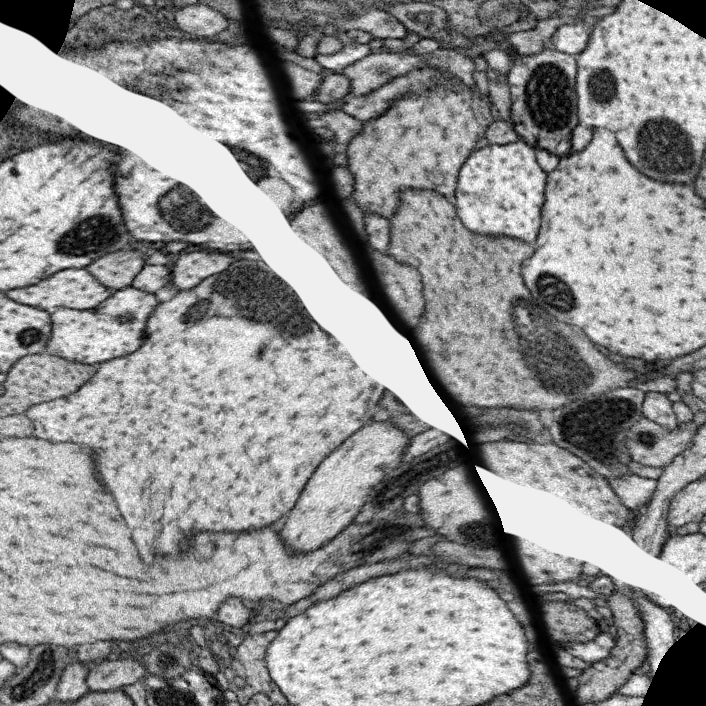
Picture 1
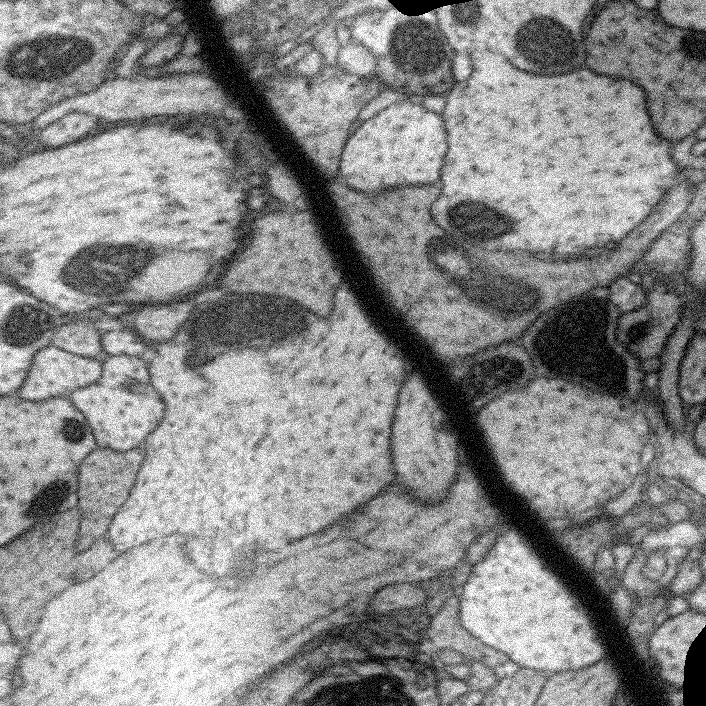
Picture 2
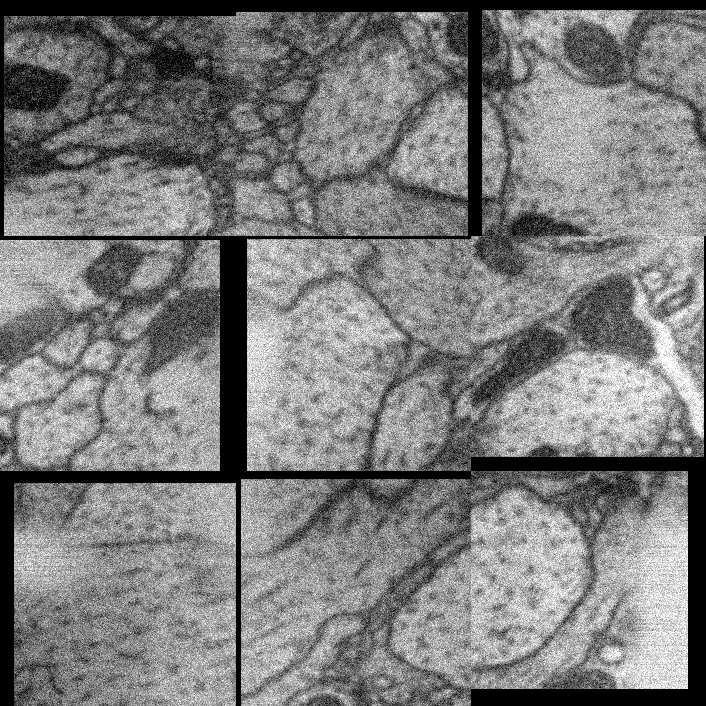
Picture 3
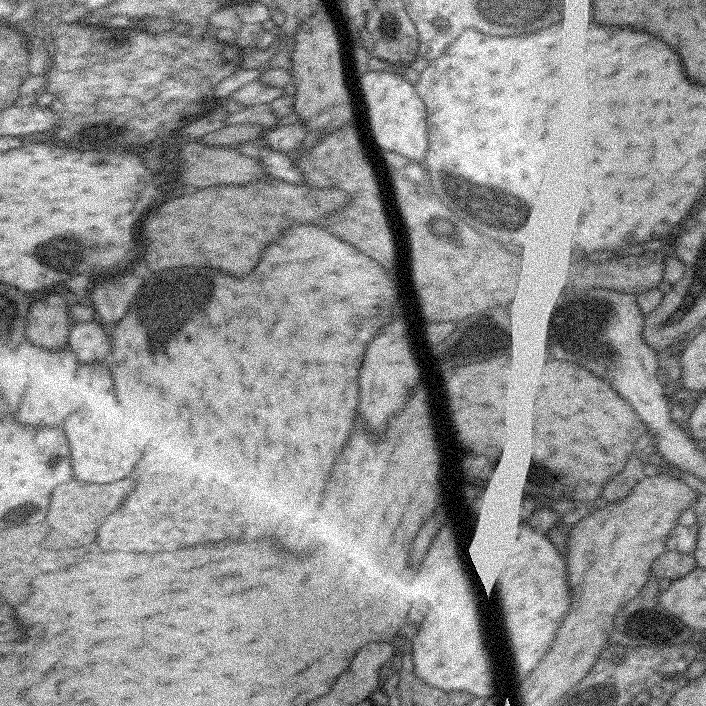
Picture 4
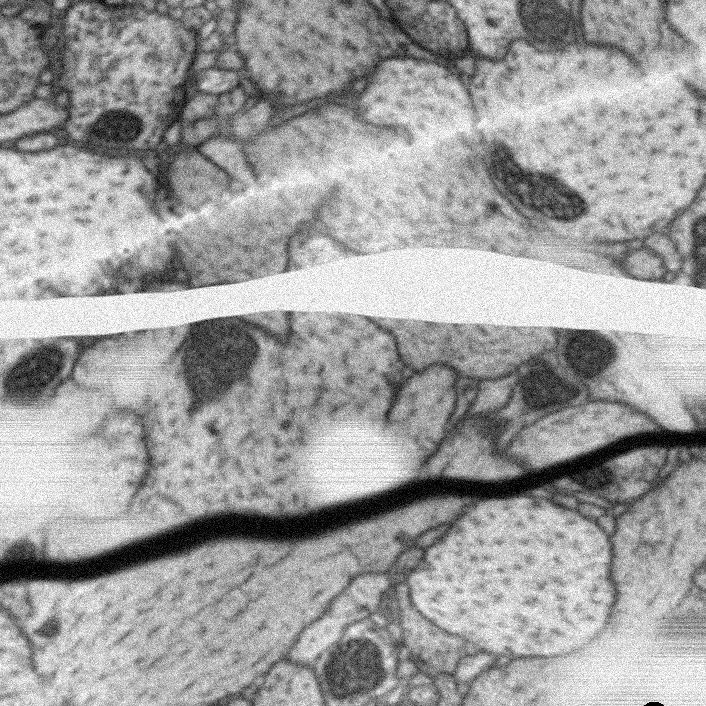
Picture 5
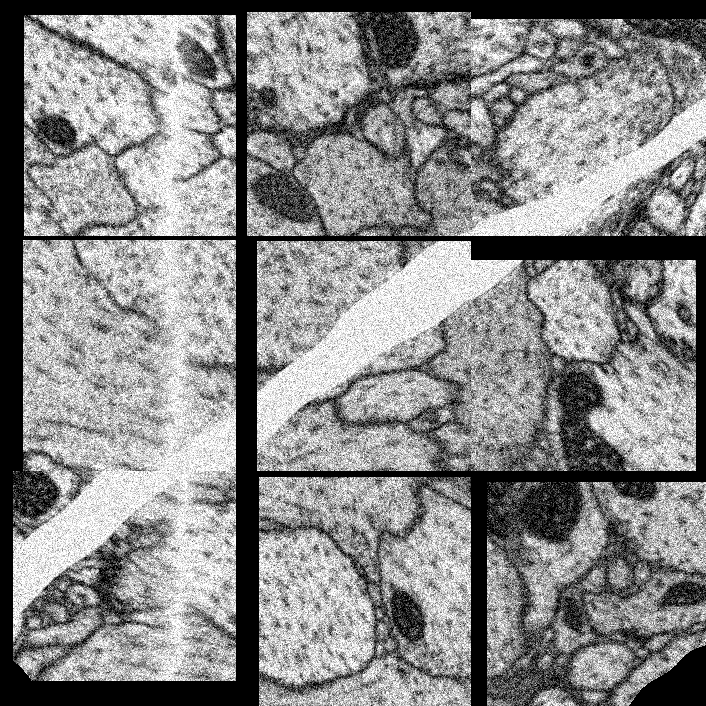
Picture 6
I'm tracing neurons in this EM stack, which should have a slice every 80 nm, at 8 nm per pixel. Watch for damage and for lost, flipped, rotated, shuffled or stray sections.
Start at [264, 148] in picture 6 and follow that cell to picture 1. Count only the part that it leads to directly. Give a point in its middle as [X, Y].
[191, 268]

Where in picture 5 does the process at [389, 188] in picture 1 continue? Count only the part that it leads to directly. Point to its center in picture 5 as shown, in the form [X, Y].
[301, 28]

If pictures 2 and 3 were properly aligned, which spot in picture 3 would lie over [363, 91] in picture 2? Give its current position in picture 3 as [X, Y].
[422, 76]

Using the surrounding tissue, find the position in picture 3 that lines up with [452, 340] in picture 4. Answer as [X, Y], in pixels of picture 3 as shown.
[511, 353]

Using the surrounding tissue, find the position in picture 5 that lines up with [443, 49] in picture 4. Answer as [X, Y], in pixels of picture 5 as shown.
[494, 56]

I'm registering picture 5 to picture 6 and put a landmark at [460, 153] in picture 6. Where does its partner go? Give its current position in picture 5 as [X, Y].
[249, 119]

